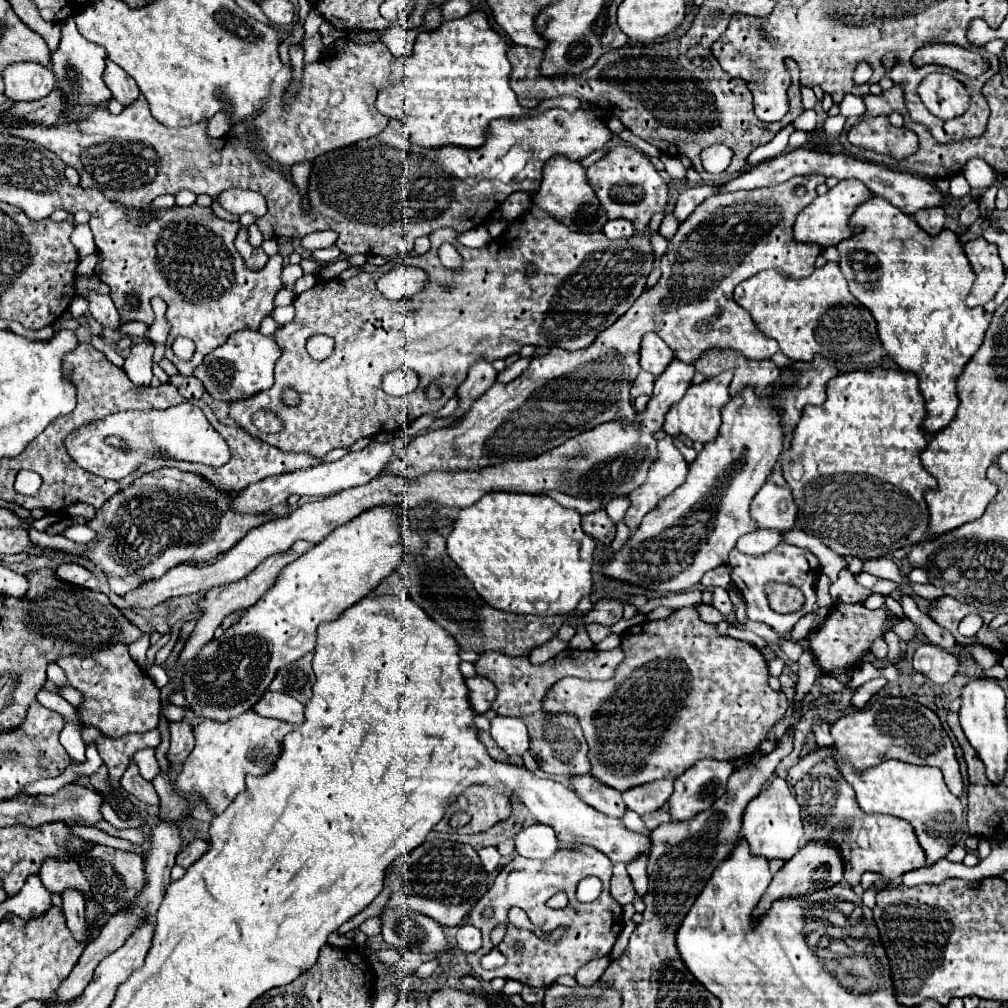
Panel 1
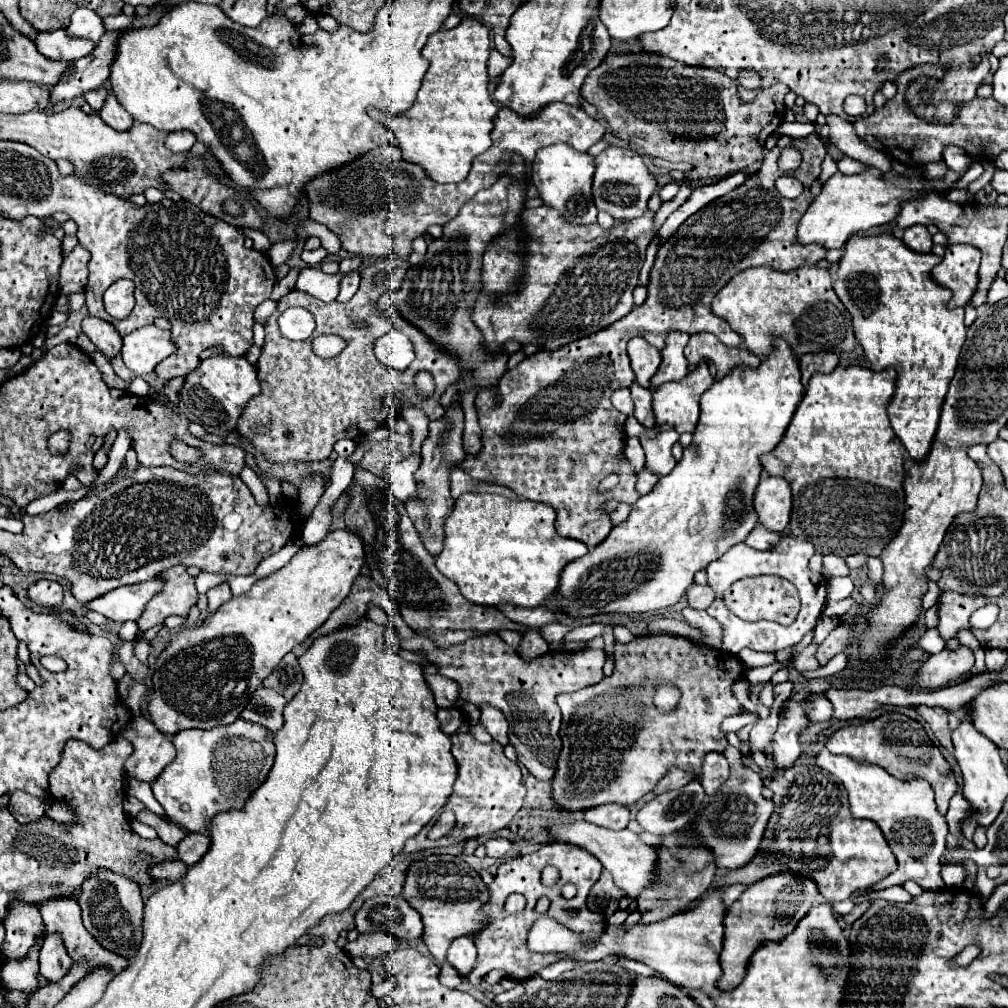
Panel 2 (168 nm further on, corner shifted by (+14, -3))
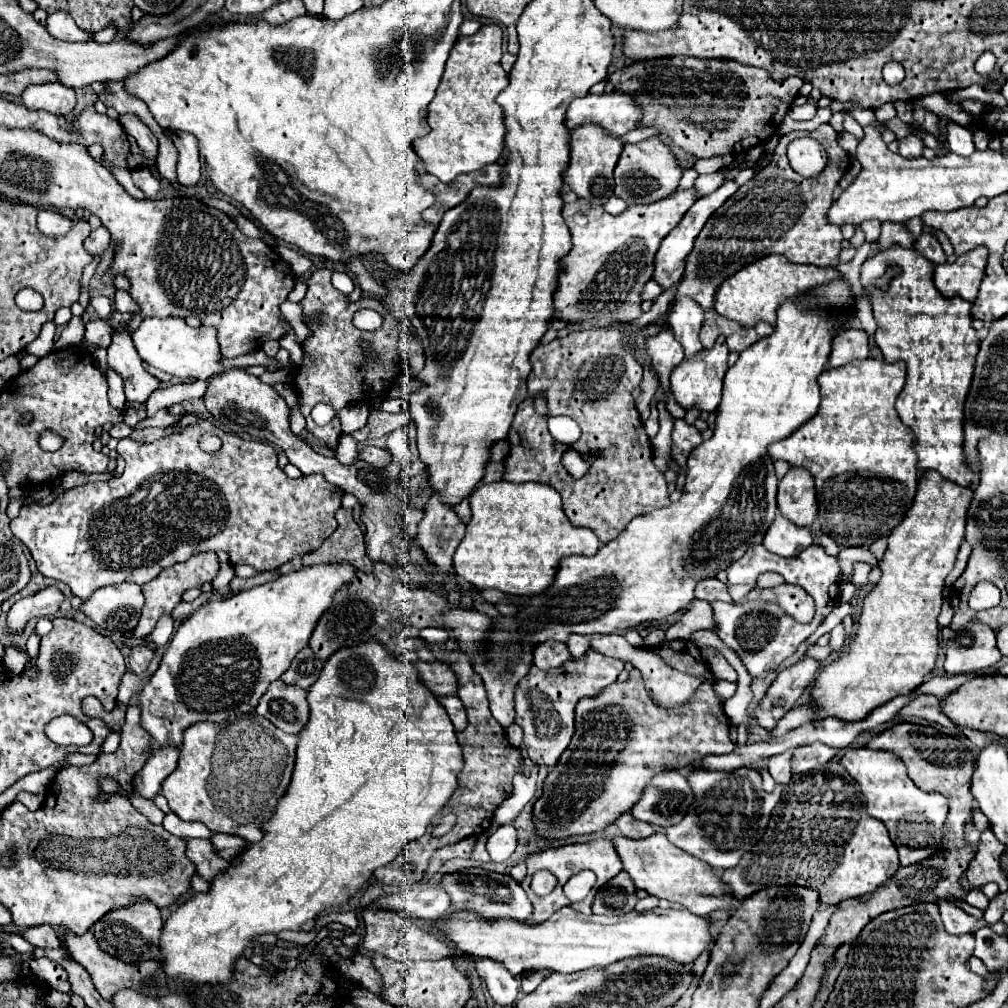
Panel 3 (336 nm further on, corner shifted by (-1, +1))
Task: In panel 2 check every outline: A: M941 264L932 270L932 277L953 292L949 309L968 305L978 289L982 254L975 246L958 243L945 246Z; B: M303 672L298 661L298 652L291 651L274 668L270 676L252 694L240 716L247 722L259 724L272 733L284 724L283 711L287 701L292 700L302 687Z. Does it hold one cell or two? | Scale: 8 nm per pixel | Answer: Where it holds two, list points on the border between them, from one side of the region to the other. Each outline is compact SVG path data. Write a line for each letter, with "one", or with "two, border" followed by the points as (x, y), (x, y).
A: one
B: two, border (261, 686), (264, 685), (277, 691), (286, 701)

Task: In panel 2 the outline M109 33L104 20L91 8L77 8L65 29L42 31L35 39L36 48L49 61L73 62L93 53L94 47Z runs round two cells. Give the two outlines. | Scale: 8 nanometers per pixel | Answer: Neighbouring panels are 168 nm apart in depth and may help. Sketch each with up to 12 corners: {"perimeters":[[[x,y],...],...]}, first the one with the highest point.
{"perimeters":[[[77,8],[67,36],[98,44],[108,30],[91,8]],[[65,29],[42,31],[36,48],[49,61],[73,62],[95,44],[67,36]]]}

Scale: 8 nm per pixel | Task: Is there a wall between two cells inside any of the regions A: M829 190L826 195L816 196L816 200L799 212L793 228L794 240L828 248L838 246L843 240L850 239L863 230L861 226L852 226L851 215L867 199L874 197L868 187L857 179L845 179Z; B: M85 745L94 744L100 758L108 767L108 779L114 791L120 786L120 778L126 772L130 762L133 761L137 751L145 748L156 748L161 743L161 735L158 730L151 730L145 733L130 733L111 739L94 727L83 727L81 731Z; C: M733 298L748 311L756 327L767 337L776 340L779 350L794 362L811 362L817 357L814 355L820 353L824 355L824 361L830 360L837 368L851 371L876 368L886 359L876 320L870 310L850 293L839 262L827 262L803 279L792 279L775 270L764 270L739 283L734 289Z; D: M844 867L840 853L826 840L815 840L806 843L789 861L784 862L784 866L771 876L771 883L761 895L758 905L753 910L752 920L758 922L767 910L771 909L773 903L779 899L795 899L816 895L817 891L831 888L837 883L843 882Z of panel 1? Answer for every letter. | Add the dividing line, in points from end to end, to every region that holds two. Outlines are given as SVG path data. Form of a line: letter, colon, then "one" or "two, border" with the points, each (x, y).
A: one
B: one
C: one
D: one

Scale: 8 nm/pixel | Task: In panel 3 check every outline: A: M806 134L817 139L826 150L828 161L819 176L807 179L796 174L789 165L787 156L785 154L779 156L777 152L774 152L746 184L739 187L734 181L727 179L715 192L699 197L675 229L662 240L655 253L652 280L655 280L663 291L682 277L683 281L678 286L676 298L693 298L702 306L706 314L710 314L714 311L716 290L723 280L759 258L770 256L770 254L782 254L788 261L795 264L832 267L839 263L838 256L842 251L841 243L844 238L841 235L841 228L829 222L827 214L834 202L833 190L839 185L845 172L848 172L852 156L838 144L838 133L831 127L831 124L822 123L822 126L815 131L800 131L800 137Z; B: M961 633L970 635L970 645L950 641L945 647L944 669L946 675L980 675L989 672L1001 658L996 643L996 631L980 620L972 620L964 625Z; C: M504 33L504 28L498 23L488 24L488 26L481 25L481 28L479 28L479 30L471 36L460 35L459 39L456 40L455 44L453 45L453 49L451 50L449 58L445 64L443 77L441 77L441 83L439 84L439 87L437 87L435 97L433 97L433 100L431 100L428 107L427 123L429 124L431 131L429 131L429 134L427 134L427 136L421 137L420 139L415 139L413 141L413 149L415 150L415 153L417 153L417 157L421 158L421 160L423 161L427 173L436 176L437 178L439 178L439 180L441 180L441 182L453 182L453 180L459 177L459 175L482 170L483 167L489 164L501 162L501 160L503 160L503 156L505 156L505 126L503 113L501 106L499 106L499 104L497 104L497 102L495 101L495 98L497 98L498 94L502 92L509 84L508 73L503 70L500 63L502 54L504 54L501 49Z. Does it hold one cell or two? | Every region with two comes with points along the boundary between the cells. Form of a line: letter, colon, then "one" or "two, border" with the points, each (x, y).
A: two, border (740, 187), (710, 216), (700, 229), (693, 242), (693, 247), (686, 257), (682, 277)
B: one
C: one

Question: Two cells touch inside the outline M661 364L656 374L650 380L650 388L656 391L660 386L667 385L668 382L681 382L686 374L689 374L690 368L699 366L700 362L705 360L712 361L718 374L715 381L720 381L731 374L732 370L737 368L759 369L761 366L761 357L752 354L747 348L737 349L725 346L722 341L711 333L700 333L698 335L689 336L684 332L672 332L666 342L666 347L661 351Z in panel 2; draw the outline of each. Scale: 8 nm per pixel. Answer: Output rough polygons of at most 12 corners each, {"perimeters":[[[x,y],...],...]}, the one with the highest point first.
{"perimeters":[[[672,332],[650,380],[656,391],[689,374],[689,334]],[[711,333],[691,336],[689,367],[712,361],[720,381],[737,368],[759,369],[761,357],[725,346]]]}

